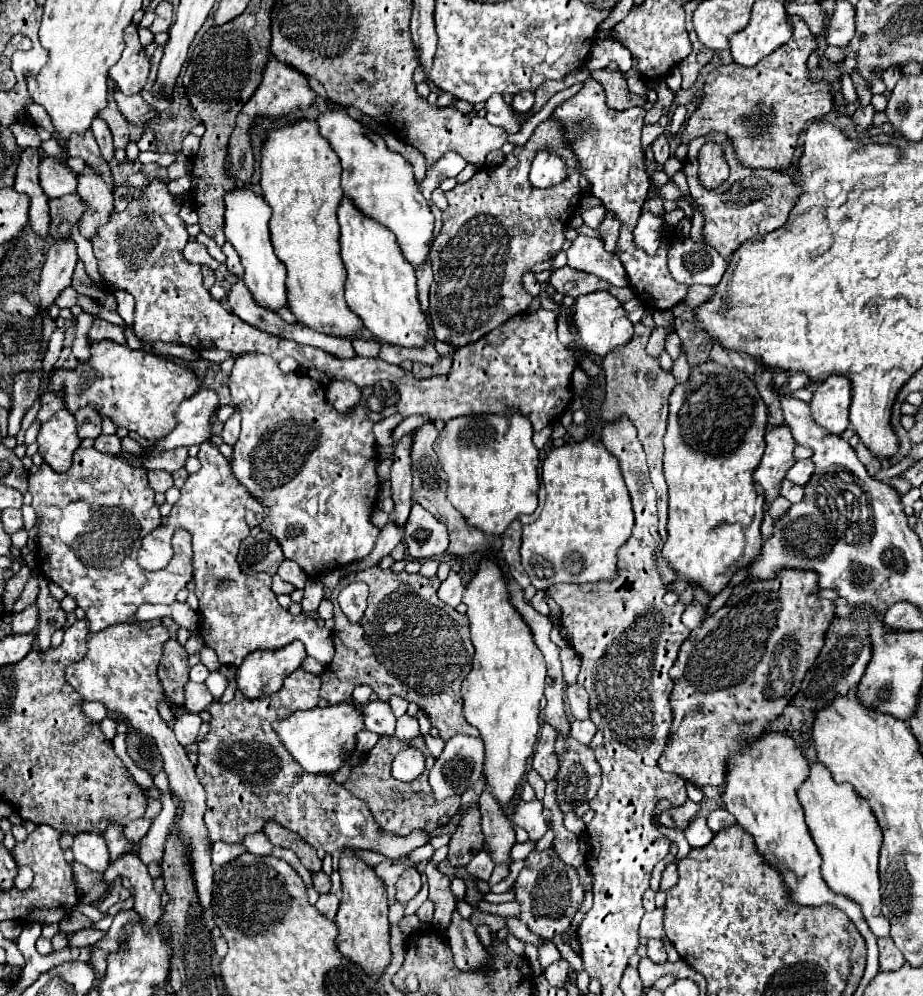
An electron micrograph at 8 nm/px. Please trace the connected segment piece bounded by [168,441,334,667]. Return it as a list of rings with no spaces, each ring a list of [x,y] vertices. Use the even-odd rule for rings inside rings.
[[[208,441],[200,445],[198,459],[202,469],[188,477],[182,497],[172,505],[168,525],[174,529],[186,529],[192,535],[194,549],[194,583],[200,599],[200,635],[204,643],[216,651],[222,665],[240,667],[244,657],[256,649],[278,649],[292,641],[302,641],[306,653],[318,659],[322,665],[330,665],[334,657],[332,631],[318,627],[316,621],[304,615],[290,615],[278,605],[274,591],[270,589],[270,575],[244,575],[238,567],[236,553],[242,539],[248,537],[248,525],[244,525],[246,511],[262,513],[262,505],[254,499],[242,483],[238,483],[232,467],[226,463],[218,447]]]

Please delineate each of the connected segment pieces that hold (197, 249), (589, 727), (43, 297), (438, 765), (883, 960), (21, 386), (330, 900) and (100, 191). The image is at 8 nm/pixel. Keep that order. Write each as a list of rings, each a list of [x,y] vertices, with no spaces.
[[[190,241],[184,249],[184,259],[188,263],[198,263],[198,265],[208,265],[210,269],[218,269],[220,263],[216,259],[212,259],[206,251],[206,247],[202,243],[196,243],[196,241]]]
[[[574,719],[572,721],[572,737],[578,739],[580,743],[586,743],[588,745],[592,741],[594,733],[596,733],[596,725],[590,719],[584,719],[584,721]]]
[[[56,239],[46,255],[40,283],[38,283],[38,295],[40,295],[40,309],[48,309],[52,301],[58,297],[58,293],[70,285],[74,267],[78,263],[76,243],[72,239]]]
[[[454,735],[444,753],[436,759],[430,771],[430,785],[434,797],[440,801],[452,795],[462,795],[472,787],[484,767],[484,743],[480,737]]]
[[[890,937],[878,939],[878,947],[880,947],[880,969],[882,971],[894,971],[904,965],[904,957]]]
[[[22,371],[14,377],[12,389],[12,409],[8,419],[8,435],[16,435],[20,429],[22,415],[32,407],[34,399],[40,397],[40,377],[30,371]]]
[[[320,895],[318,903],[316,903],[316,909],[330,921],[334,921],[336,917],[336,911],[338,911],[338,897],[336,895]]]
[[[90,165],[78,173],[78,195],[82,195],[82,199],[94,207],[94,211],[90,211],[90,215],[80,221],[80,233],[86,239],[94,237],[94,227],[98,227],[98,223],[106,223],[106,219],[110,219],[112,187],[114,185],[106,183]]]

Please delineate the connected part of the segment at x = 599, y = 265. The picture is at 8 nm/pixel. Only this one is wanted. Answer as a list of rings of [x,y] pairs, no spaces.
[[[578,235],[566,253],[568,253],[570,267],[574,267],[578,271],[594,273],[600,279],[610,281],[614,287],[628,285],[626,271],[624,271],[620,259],[614,253],[608,253],[604,249],[604,243],[598,237]]]

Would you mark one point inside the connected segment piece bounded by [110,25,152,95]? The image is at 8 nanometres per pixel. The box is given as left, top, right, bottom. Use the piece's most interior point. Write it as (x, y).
(130, 73)

